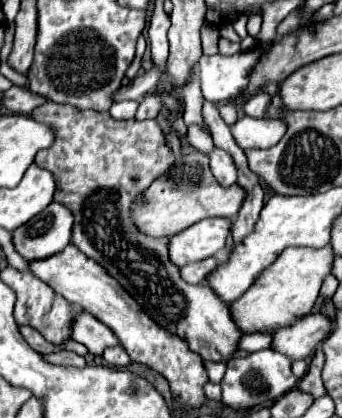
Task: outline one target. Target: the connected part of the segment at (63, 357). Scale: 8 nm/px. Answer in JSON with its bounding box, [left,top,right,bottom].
[41,350,83,368]

